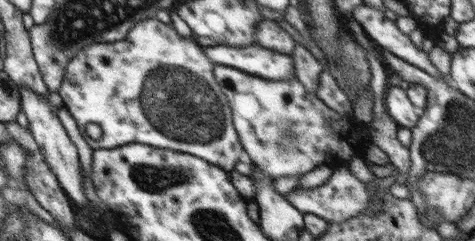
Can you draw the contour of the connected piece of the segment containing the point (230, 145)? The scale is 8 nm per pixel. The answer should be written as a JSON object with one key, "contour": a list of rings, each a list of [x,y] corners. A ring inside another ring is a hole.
{"contour":[[[155,17],[136,22],[132,29],[129,29],[128,35],[123,40],[113,43],[90,44],[72,57],[64,71],[65,74],[58,93],[62,96],[63,105],[70,110],[70,113],[76,120],[82,137],[88,142],[88,146],[94,151],[98,149],[114,149],[131,143],[144,143],[144,145],[152,145],[152,147],[160,147],[160,149],[172,149],[172,151],[190,153],[192,156],[204,159],[204,161],[208,161],[208,163],[216,165],[224,171],[232,172],[234,165],[242,160],[243,148],[233,124],[233,115],[227,96],[224,95],[223,89],[216,81],[214,75],[215,64],[204,55],[203,48],[200,49],[200,47],[202,46],[196,41],[180,36],[173,25],[164,24]],[[88,123],[96,123],[96,125],[100,126],[102,135],[99,139],[92,139],[88,136],[86,132],[86,125]]]}

